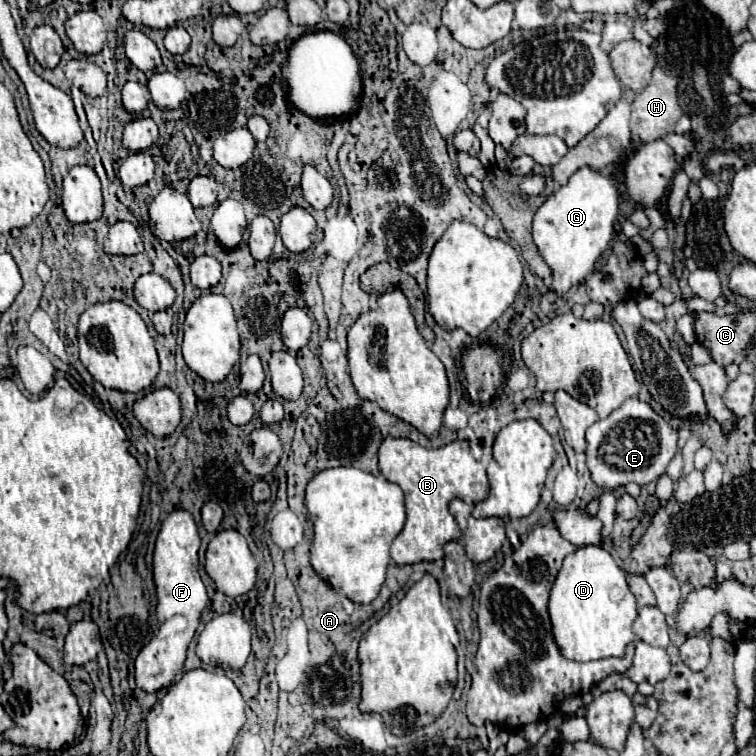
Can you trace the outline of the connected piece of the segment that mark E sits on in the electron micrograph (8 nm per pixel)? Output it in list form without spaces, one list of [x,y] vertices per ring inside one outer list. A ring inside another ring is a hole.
[[[637,397],[627,399],[609,417],[599,419],[587,429],[587,469],[595,485],[603,489],[625,487],[627,483],[647,485],[665,473],[667,463],[677,451],[677,431]]]

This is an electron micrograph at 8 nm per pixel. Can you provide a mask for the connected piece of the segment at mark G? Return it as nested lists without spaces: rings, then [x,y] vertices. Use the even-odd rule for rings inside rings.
[[[591,167],[577,169],[569,177],[569,181],[565,185],[561,185],[553,195],[549,195],[549,199],[537,209],[535,219],[533,219],[533,239],[539,247],[541,257],[553,271],[551,289],[557,295],[567,293],[573,285],[581,283],[593,271],[597,259],[601,257],[601,253],[609,247],[609,243],[613,239],[613,223],[617,221],[617,213],[619,213],[619,193],[613,183],[613,177],[607,173],[595,171]]]

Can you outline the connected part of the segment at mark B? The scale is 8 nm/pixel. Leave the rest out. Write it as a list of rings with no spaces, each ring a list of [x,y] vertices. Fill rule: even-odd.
[[[387,437],[379,447],[379,469],[389,481],[397,483],[405,493],[407,521],[405,521],[405,527],[401,529],[401,533],[391,543],[391,559],[397,565],[443,559],[443,545],[449,543],[449,541],[457,541],[461,537],[461,529],[449,513],[449,501],[451,499],[461,499],[465,503],[479,503],[489,493],[489,481],[487,481],[485,465],[471,455],[469,441],[453,441],[453,443],[449,443],[445,447],[439,447],[439,449],[425,449],[425,447],[421,447],[419,443],[415,443],[411,439]]]

